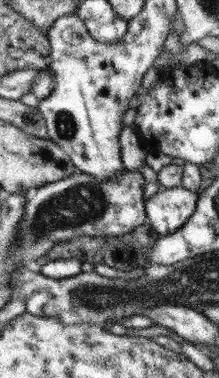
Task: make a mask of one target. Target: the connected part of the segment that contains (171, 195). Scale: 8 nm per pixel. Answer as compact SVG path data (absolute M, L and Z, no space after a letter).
M180 185L163 188L144 201L145 223L159 236L173 233L194 212L197 196Z

